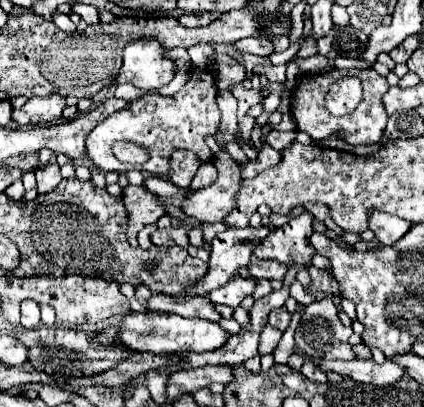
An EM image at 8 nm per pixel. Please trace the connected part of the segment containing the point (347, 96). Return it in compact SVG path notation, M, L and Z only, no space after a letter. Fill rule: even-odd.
M344 76L336 80L326 96L326 106L332 114L342 116L354 112L362 100L362 84L354 76Z

